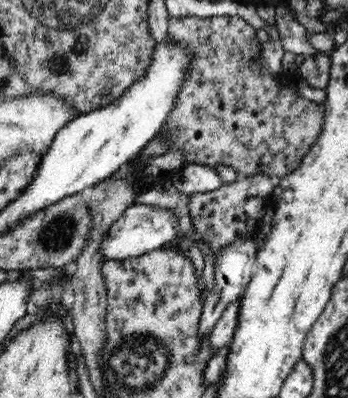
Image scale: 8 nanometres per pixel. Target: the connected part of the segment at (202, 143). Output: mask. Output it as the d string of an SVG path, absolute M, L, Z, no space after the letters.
M236 16L204 19L170 17L168 26L166 40L174 40L195 55L193 73L186 76L175 111L172 111L163 126L170 130L178 128L172 150L184 151L187 162L210 167L222 163L233 167L238 175L243 177L261 173L274 181L279 181L292 173L320 135L325 113L324 105L297 97L294 94L293 74L282 73L280 79L274 81L265 62L260 62L262 43L254 33L255 28L245 19Z

